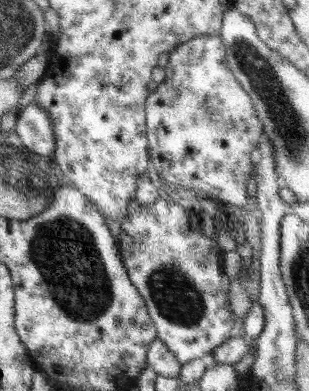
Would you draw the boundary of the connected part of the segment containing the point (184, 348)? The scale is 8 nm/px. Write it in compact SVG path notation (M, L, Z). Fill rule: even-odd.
M158 196L154 202L142 206L136 199L130 201L128 214L121 226L117 245L120 247L130 281L144 298L148 314L156 326L157 338L164 342L180 364L198 358L205 359L212 349L231 338L230 331L234 327L229 303L231 280L224 271L224 251L216 240L194 229L194 223L190 223L190 211L173 202L170 197L163 199Z

